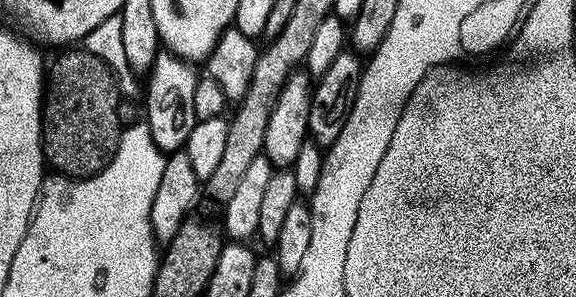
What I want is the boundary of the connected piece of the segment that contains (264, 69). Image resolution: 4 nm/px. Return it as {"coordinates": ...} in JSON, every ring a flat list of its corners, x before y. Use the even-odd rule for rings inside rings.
{"coordinates":[[286,20,284,29,280,32,280,37,261,51,256,57,256,69,252,75,247,92,239,101,240,109,236,112,236,117,231,117,228,130,228,149,224,155,224,161,218,166,218,170,213,176,207,177,206,192,209,192,214,199,219,202,226,202,234,198,234,190,238,190,238,182,242,174,246,174,246,166,263,149,266,138,266,126,270,122,272,107,276,105,276,98,280,95,281,85,288,79,293,71,292,63,296,56,307,57,310,50,310,42,314,42,312,28,304,28,300,20]]}

